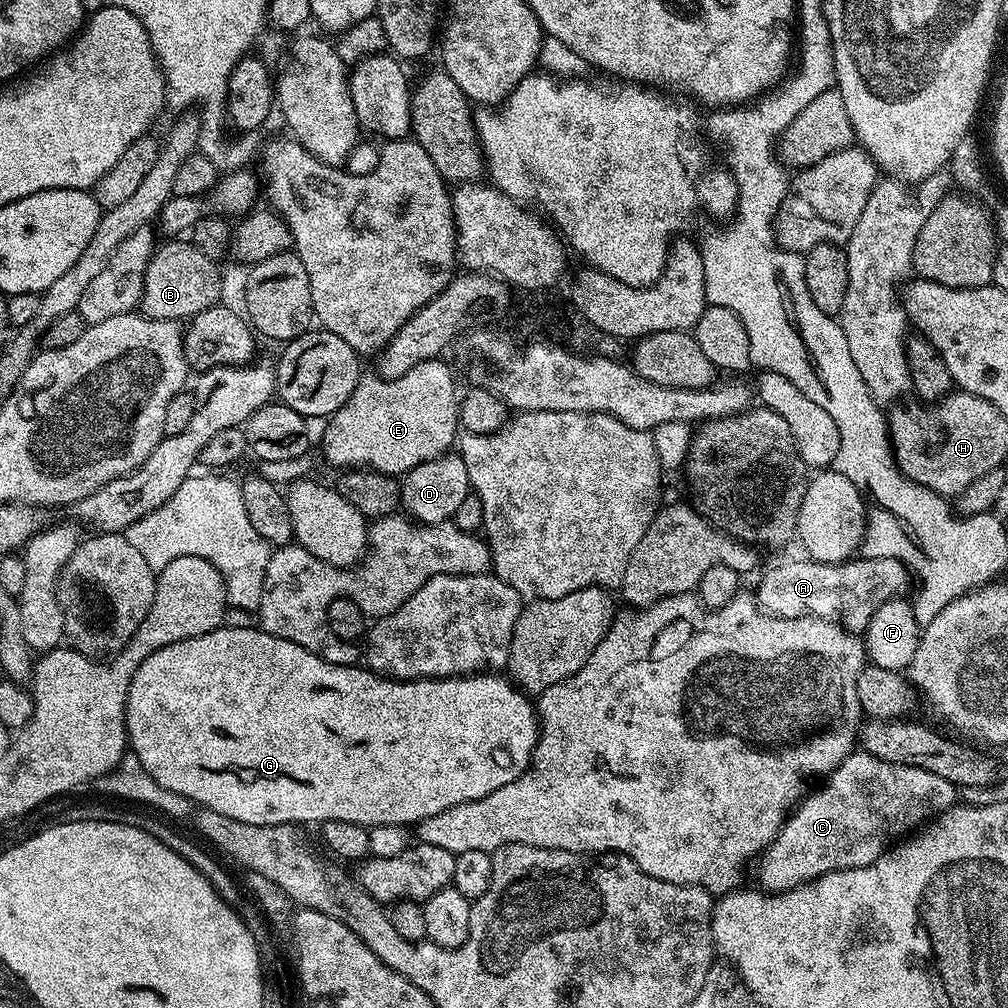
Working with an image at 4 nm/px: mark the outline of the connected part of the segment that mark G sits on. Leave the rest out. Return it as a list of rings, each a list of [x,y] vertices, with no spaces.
[[[221,626],[209,633],[162,646],[140,666],[130,682],[125,704],[125,726],[131,755],[142,762],[146,774],[174,790],[174,794],[185,796],[201,809],[226,814],[237,822],[250,822],[250,826],[271,824],[312,824],[326,820],[341,820],[371,826],[374,824],[399,824],[415,826],[421,820],[442,814],[459,804],[478,798],[486,798],[498,786],[514,782],[528,768],[532,751],[540,741],[538,708],[530,701],[529,693],[519,689],[504,674],[473,674],[470,676],[442,676],[430,680],[390,680],[377,676],[367,667],[347,668],[347,663],[331,664],[318,654],[310,654],[302,646],[286,638],[278,638],[259,626],[230,628]]]

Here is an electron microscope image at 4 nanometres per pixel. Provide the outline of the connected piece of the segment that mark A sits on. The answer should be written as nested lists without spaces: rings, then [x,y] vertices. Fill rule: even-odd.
[[[890,557],[854,558],[842,564],[824,564],[811,558],[776,564],[760,580],[754,599],[770,616],[818,616],[835,620],[845,629],[863,633],[875,611],[887,600],[907,597],[909,565]]]

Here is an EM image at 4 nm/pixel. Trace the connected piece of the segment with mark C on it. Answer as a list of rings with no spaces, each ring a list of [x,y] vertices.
[[[863,750],[844,759],[826,783],[825,788],[805,795],[795,805],[774,843],[759,857],[759,887],[763,891],[785,892],[831,872],[870,866],[893,842],[907,837],[958,800],[957,785],[946,778],[921,768],[890,766]]]

